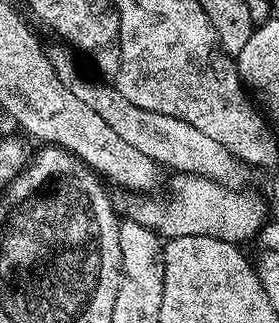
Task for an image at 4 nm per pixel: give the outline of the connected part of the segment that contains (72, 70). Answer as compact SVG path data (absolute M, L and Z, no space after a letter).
M50 47L47 52L55 74L59 74L59 78L69 87L71 94L75 94L75 98L81 99L87 107L95 110L95 114L99 114L99 118L103 118L103 122L107 122L107 126L111 126L111 130L119 134L119 138L123 138L130 146L135 146L135 150L147 154L147 158L151 158L158 166L173 168L169 170L179 174L192 172L197 176L206 176L209 180L219 181L225 188L241 190L248 185L245 183L249 180L250 169L226 148L219 146L215 138L207 138L207 134L195 130L191 122L135 106L135 102L129 102L112 83L100 84L97 80L88 80L73 57L74 49L63 47L65 48Z

